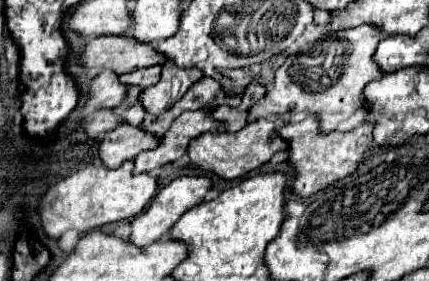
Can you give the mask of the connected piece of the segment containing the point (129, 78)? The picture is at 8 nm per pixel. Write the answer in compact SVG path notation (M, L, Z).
M152 65L152 67L144 67L144 69L136 69L136 71L130 71L126 75L120 75L118 79L124 83L124 85L136 85L140 89L146 89L150 85L156 85L158 79L160 79L160 71L162 67L160 65Z

